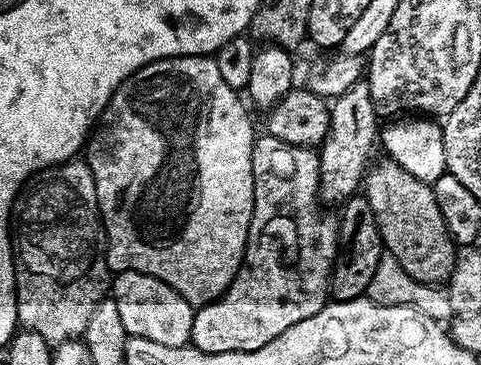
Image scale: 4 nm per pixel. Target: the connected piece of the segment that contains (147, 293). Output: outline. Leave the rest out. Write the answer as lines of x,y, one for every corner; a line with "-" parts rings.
120,271
113,279
113,297
117,301
117,310
121,313
121,321
125,324
128,336
149,337
149,341
178,347
186,347
191,343
196,308
185,301
181,293
165,285
165,281
145,273

